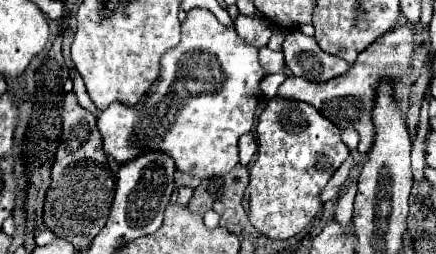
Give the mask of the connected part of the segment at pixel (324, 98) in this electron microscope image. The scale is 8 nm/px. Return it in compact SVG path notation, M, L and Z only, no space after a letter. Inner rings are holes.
M411 25L397 27L397 29L389 31L389 33L385 33L383 39L375 41L363 53L359 53L357 61L351 65L351 71L347 71L345 75L323 83L315 83L303 77L291 75L285 79L285 83L279 85L277 97L315 105L317 111L321 111L321 115L325 115L329 121L333 121L339 129L357 129L359 135L361 135L357 151L359 151L361 157L365 157L367 151L369 151L369 145L373 143L371 107L373 107L375 85L377 85L379 77L389 77L391 81L399 79L405 73L405 69L409 67L409 63L411 63L413 49L415 49L415 37L413 37Z

